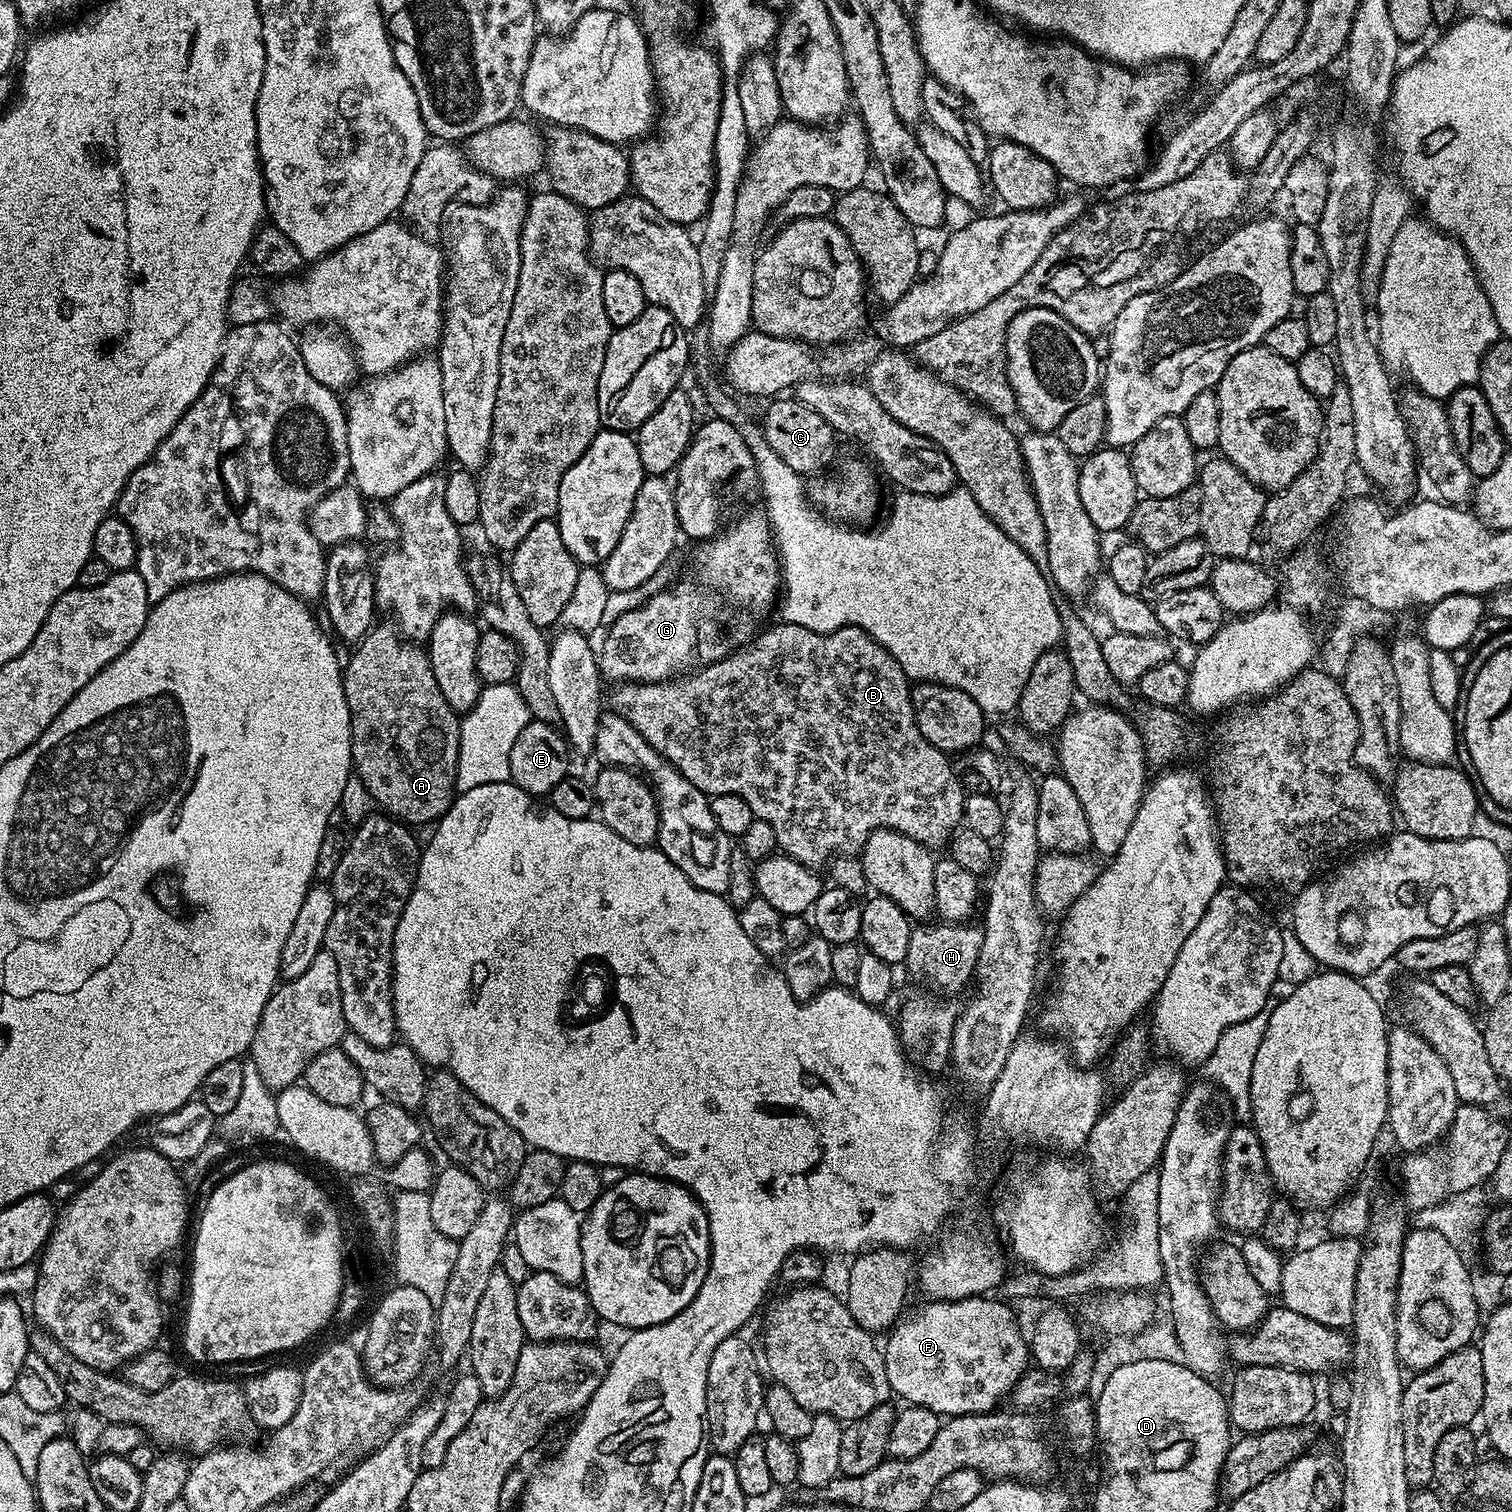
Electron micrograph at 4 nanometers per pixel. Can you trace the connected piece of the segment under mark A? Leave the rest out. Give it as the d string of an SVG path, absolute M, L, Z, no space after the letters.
M377 623L372 627L351 649L352 657L342 668L344 693L352 715L354 776L364 783L365 790L384 807L381 809L387 815L409 826L431 825L450 811L458 796L456 767L461 717L442 696L427 651L401 638L397 629L388 624Z

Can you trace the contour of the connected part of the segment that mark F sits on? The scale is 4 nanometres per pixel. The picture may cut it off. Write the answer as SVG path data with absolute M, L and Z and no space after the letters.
M983 1295L965 1300L934 1300L913 1316L896 1320L887 1333L888 1341L883 1341L882 1351L886 1378L897 1397L900 1395L909 1405L922 1406L941 1418L951 1418L993 1411L999 1405L996 1403L1011 1393L1030 1368L1030 1344L1015 1314L1004 1305L1007 1303L1000 1298L988 1299L992 1298Z

